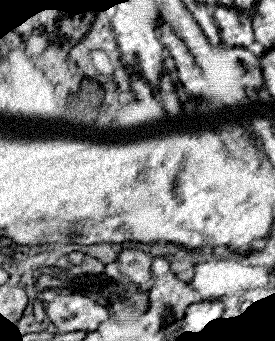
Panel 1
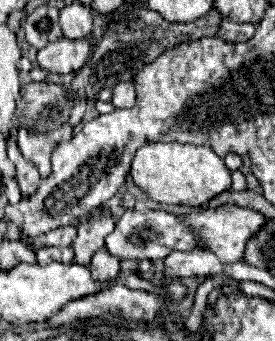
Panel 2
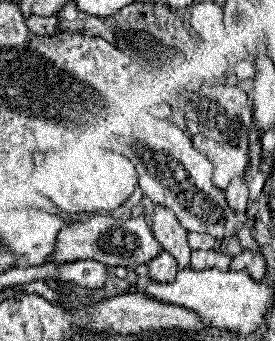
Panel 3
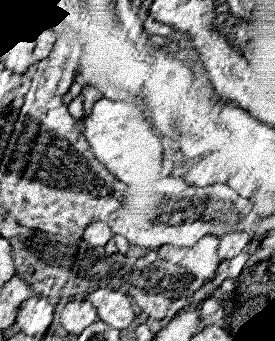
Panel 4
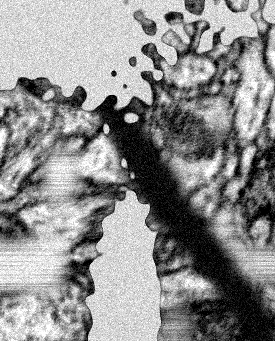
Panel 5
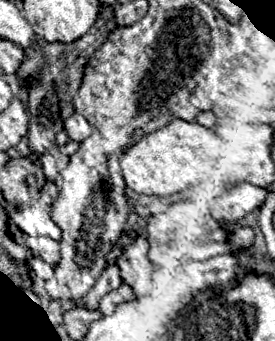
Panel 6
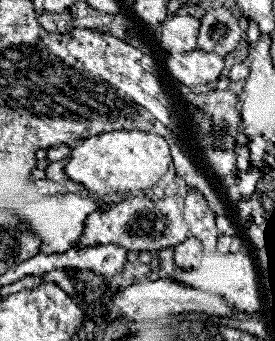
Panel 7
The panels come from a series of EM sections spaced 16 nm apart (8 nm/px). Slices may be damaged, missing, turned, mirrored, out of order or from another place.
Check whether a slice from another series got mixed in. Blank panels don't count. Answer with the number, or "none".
1

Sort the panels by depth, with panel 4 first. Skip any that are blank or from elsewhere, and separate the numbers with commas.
4, 3, 7, 5, 2, 6

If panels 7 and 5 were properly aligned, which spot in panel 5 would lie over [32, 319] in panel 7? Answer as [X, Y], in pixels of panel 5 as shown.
[45, 312]

